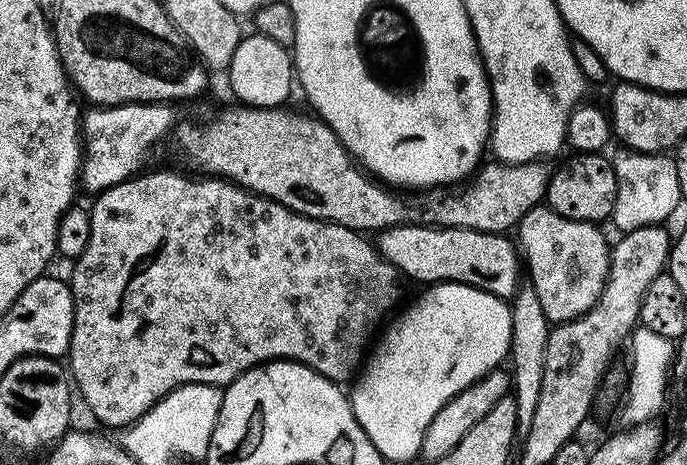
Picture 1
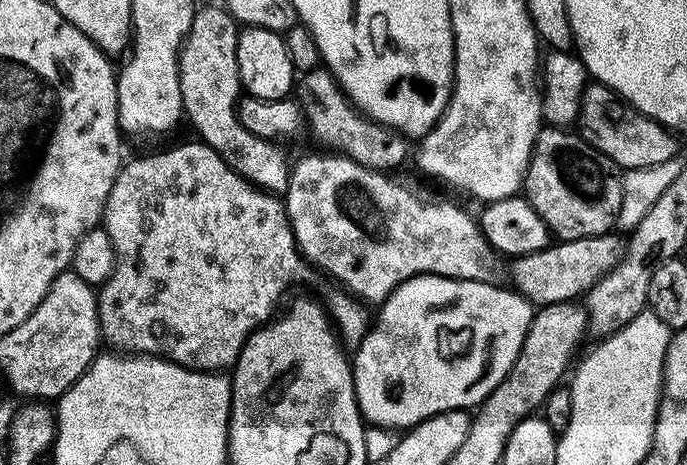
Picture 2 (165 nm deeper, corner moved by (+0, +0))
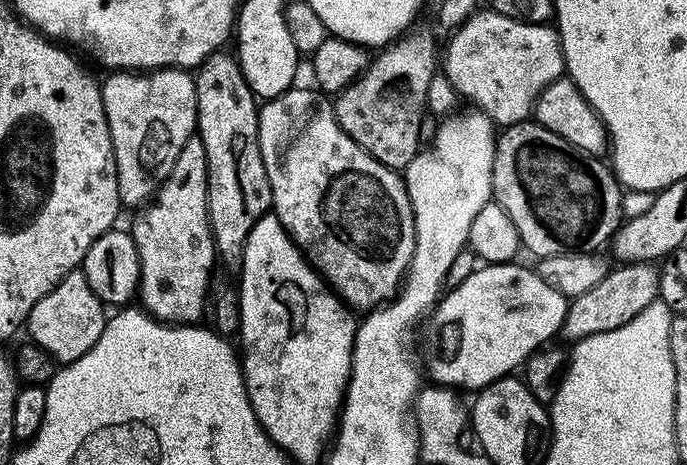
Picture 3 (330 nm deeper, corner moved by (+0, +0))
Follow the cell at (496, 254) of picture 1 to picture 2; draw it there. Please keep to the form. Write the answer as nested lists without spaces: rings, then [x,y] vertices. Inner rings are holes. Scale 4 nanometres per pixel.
[[[615,231],[601,236],[549,243],[547,248],[528,252],[511,261],[511,287],[526,297],[533,306],[579,301],[605,274],[620,264],[625,247],[625,237]]]

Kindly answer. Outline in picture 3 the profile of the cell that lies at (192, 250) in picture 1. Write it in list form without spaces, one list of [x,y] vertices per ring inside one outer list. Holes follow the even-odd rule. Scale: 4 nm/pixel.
[[[193,134],[186,142],[186,146],[182,146],[182,154],[178,154],[178,158],[174,162],[174,170],[170,170],[170,174],[164,180],[164,184],[155,194],[154,199],[147,206],[139,209],[136,221],[130,225],[130,231],[134,238],[134,246],[138,246],[138,262],[140,263],[140,290],[138,293],[139,303],[142,305],[148,315],[155,320],[162,320],[166,324],[186,324],[195,325],[197,322],[205,319],[206,309],[210,304],[210,296],[208,300],[208,287],[212,284],[212,267],[218,264],[218,253],[216,250],[216,239],[212,237],[212,228],[208,225],[208,163],[206,162],[206,150],[202,146],[199,135]]]

